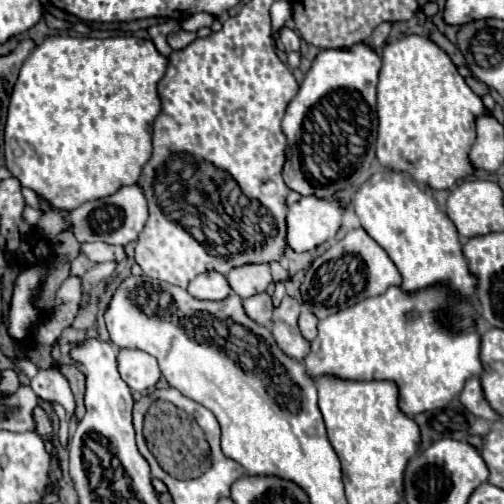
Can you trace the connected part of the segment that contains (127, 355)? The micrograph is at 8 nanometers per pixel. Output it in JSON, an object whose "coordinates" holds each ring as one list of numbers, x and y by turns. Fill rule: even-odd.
{"coordinates":[[140,350,118,352,118,372,122,380,136,392,144,392,160,380,160,368,154,356]]}

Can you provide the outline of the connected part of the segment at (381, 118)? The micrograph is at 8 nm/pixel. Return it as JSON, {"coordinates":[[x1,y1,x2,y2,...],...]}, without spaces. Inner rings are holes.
{"coordinates":[[406,36,384,48,376,106,376,156,384,168,408,174,432,190,452,188,458,180,476,172,470,162,470,148,476,138,474,116,484,114,486,108,458,74,448,54,432,40]]}

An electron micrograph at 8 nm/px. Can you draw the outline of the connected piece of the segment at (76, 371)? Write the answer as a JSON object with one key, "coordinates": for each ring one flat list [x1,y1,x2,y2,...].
{"coordinates":[[62,364,60,366,60,372,68,378,70,382,70,388,72,388,72,394,76,398,76,416,78,420,84,416,86,412,86,406,84,406,84,392,86,392,86,376,84,372,78,368,78,366,68,366,68,364]]}

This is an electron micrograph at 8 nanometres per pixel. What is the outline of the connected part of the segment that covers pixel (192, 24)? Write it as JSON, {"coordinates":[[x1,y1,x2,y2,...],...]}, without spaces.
{"coordinates":[[200,12,200,14,194,14,194,16,190,16,188,20,184,20,184,22,182,22,182,28,184,28,184,30,190,30,190,32,196,32,196,30,202,28,202,26,210,26,212,20,214,20,212,14]]}

